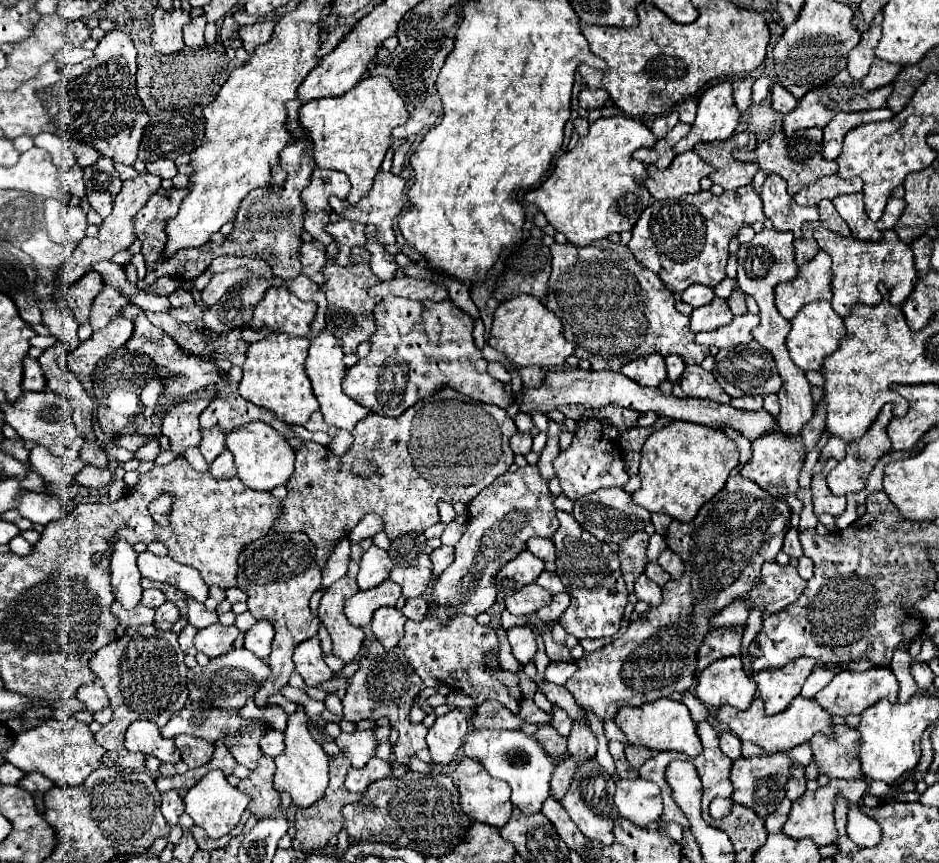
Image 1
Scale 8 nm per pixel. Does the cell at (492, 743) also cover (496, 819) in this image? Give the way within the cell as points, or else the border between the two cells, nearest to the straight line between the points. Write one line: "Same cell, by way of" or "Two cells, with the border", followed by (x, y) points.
Two cells, with the border (466, 757), (482, 764), (483, 768), (494, 779), (501, 779), (508, 783), (511, 789), (511, 800), (515, 808)

